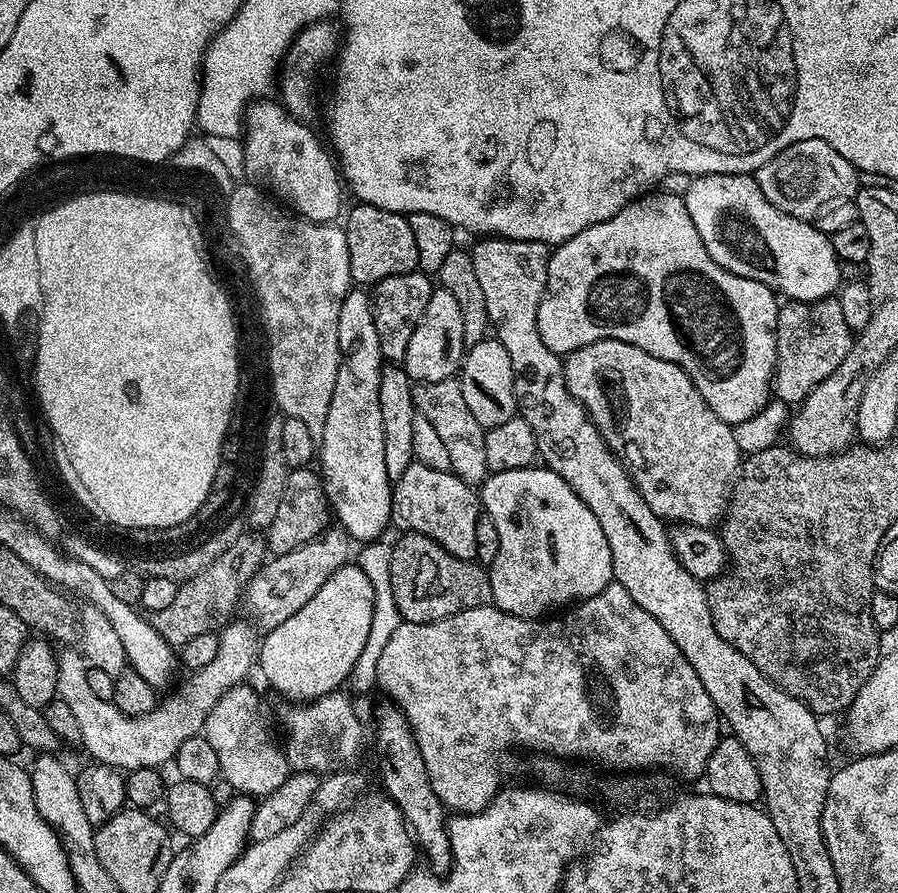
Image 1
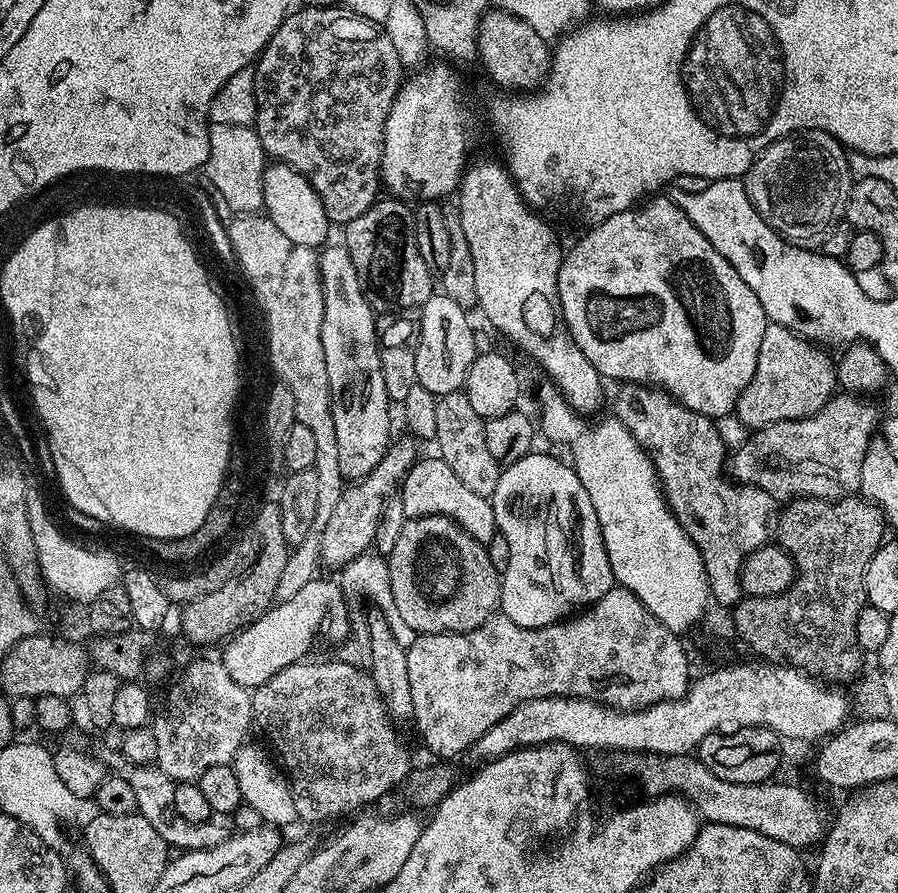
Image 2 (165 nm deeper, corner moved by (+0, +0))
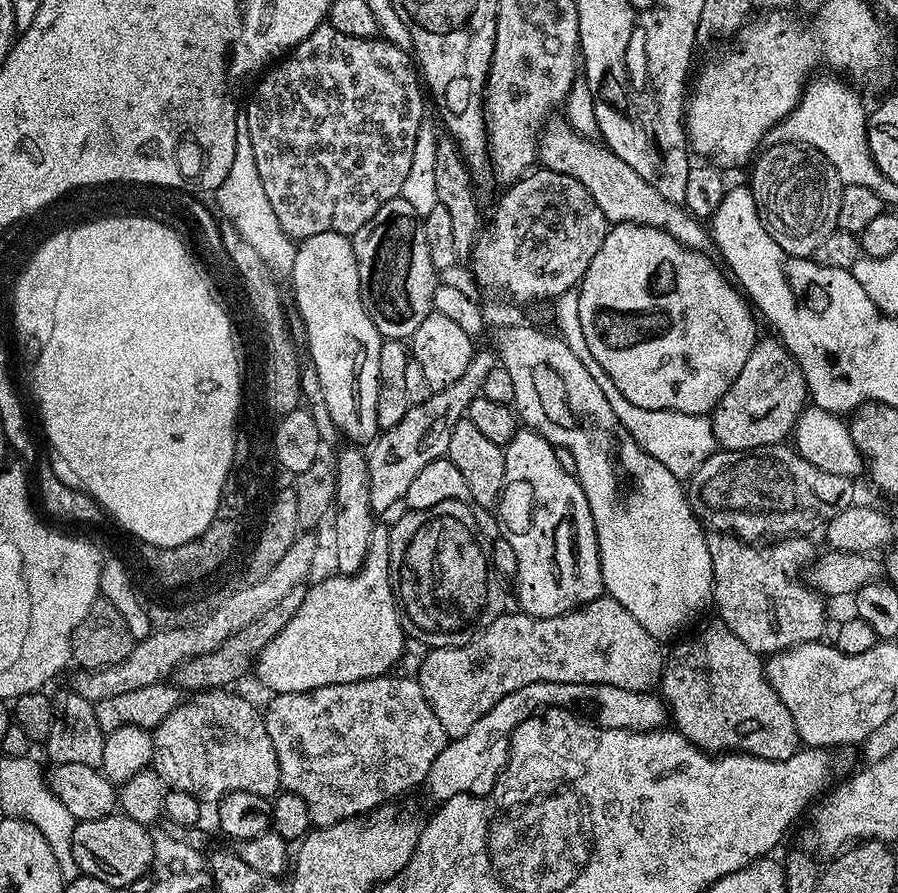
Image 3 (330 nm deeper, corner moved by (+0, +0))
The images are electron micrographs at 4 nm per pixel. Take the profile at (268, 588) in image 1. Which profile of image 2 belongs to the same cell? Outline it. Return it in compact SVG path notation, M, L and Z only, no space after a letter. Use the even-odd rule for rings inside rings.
M403 434L391 441L378 466L370 470L361 480L349 483L344 489L342 498L338 498L338 506L332 508L330 522L320 535L320 559L325 565L333 564L336 570L369 551L376 543L376 531L382 518L382 510L389 498L397 495L398 489L404 483L404 475L412 469L418 459L417 441L411 435Z

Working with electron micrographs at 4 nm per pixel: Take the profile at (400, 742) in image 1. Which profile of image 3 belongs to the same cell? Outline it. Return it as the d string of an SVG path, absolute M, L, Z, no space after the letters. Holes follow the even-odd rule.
M351 447L342 449L334 456L336 502L330 525L332 524L332 552L336 555L335 571L342 576L354 576L364 565L366 554L370 550L370 534L378 526L377 521L372 521L374 513L370 506L368 457L359 447Z

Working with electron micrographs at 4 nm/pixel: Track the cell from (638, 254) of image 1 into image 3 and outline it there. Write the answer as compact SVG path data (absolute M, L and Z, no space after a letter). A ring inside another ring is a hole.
M618 224L609 227L598 254L594 254L594 262L590 262L586 274L580 279L578 314L582 322L582 334L586 338L586 346L590 346L590 354L594 354L598 366L602 366L606 374L610 374L614 386L622 390L626 402L634 402L634 406L642 406L642 410L670 410L691 416L708 416L730 390L730 386L734 386L734 378L742 374L742 366L746 366L746 358L750 358L750 350L754 350L758 333L756 333L757 317L754 315L753 305L745 299L741 289L723 271L720 273L716 269L715 262L704 255L708 254L694 248L687 248L661 228L651 228L645 224Z

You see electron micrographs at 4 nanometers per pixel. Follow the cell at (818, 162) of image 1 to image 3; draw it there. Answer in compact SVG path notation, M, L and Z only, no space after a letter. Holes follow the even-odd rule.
M772 144L767 148L769 149L766 152L761 151L755 157L754 165L756 164L756 169L753 170L752 181L750 181L750 187L754 194L754 202L760 215L760 221L765 224L768 233L774 238L774 242L778 242L778 246L782 246L782 250L786 250L786 254L811 257L818 250L818 246L822 246L822 242L826 242L826 238L830 238L830 234L837 231L838 206L842 206L842 194L844 193L845 185L842 182L842 178L838 178L838 170L834 170L834 166L830 166L827 158L810 146L806 146L805 144Z

